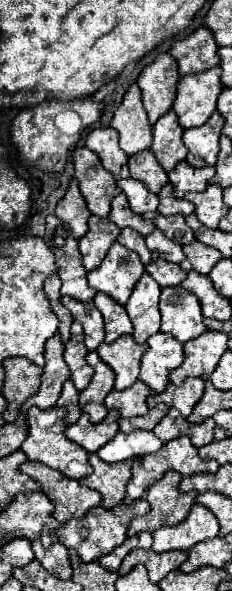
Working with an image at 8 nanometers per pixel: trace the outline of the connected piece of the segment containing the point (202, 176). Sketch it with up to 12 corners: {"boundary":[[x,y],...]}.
{"boundary":[[179,162],[169,172],[175,198],[203,192],[215,168]]}

